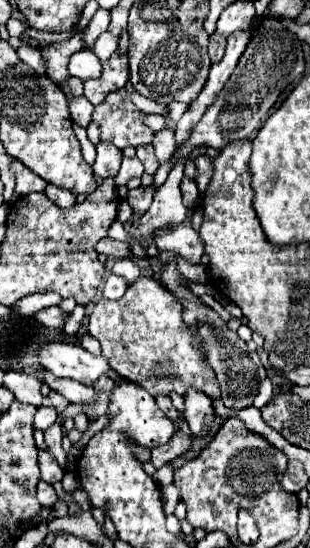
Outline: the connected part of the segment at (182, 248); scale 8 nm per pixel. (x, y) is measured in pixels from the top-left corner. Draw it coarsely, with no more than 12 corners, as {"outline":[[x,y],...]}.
{"outline":[[186,222],[170,232],[156,230],[158,250],[172,250],[190,264],[204,254],[198,232]]}

